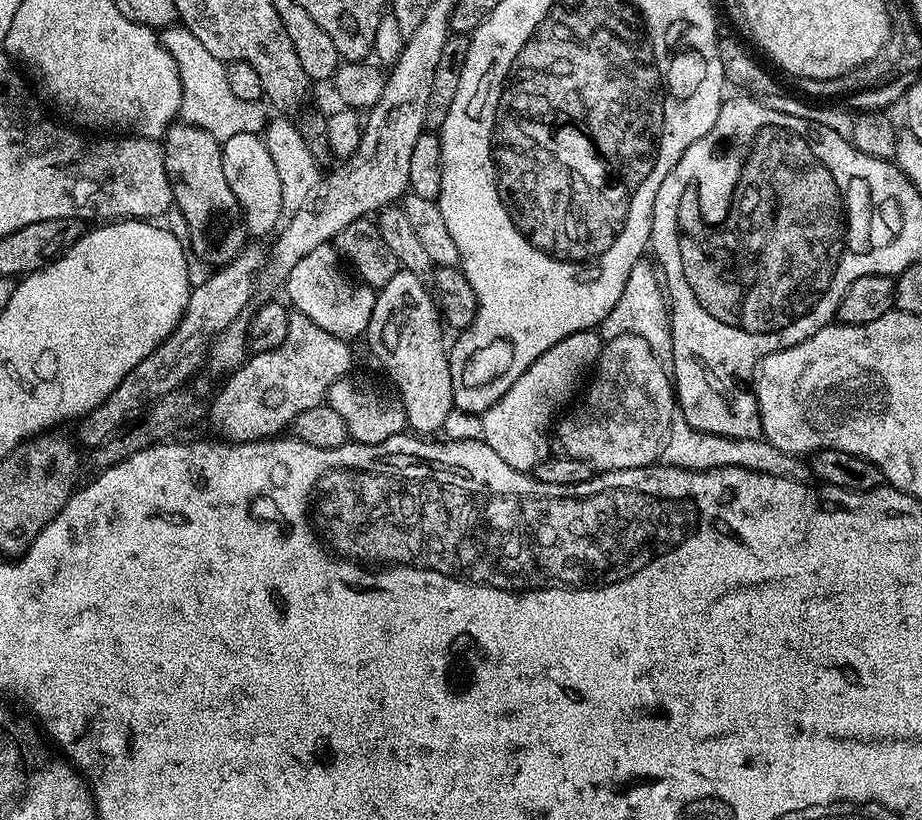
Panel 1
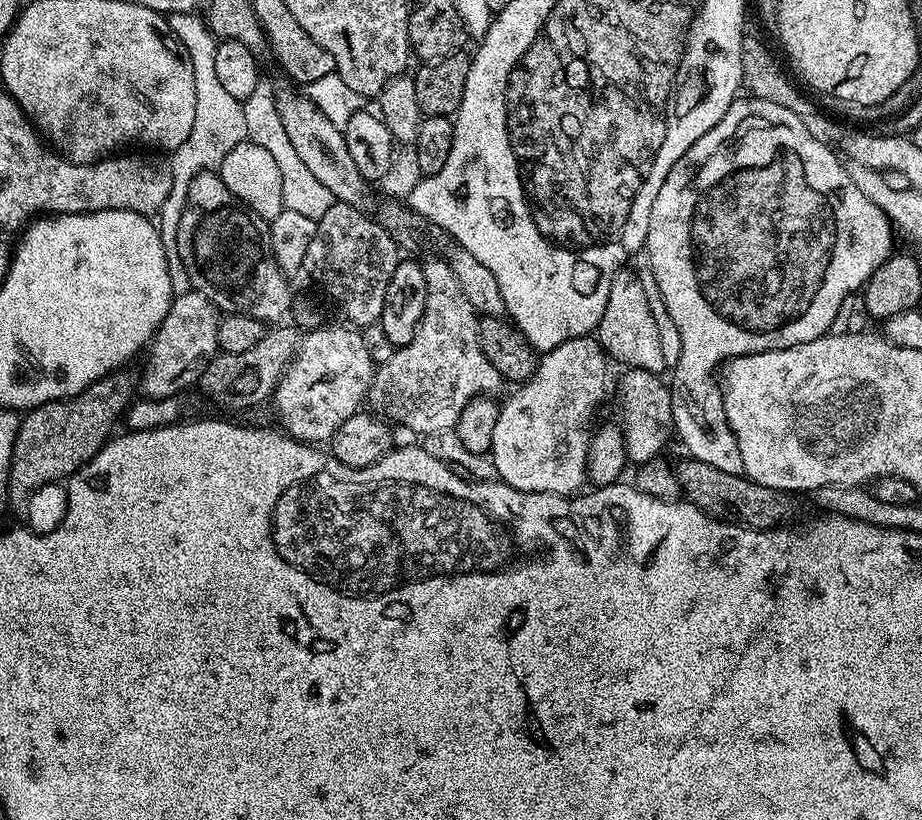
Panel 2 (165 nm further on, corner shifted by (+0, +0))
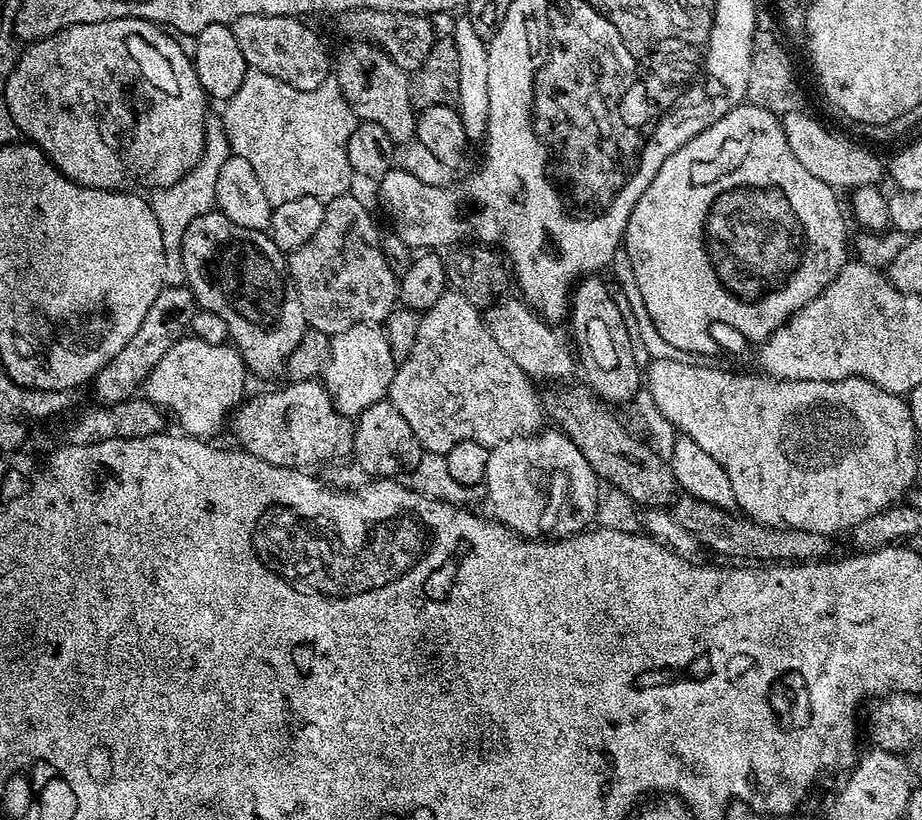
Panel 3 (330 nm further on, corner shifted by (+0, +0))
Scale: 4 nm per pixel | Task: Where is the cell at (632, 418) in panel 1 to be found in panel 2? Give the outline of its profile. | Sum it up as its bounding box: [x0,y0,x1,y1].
[616,368,673,466]

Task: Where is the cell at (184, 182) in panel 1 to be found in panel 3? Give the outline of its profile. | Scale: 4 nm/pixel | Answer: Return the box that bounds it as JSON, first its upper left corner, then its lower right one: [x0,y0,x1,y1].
[182,210,306,380]

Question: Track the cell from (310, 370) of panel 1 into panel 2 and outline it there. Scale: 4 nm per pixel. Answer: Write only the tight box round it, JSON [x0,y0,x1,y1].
[270,326,374,446]

